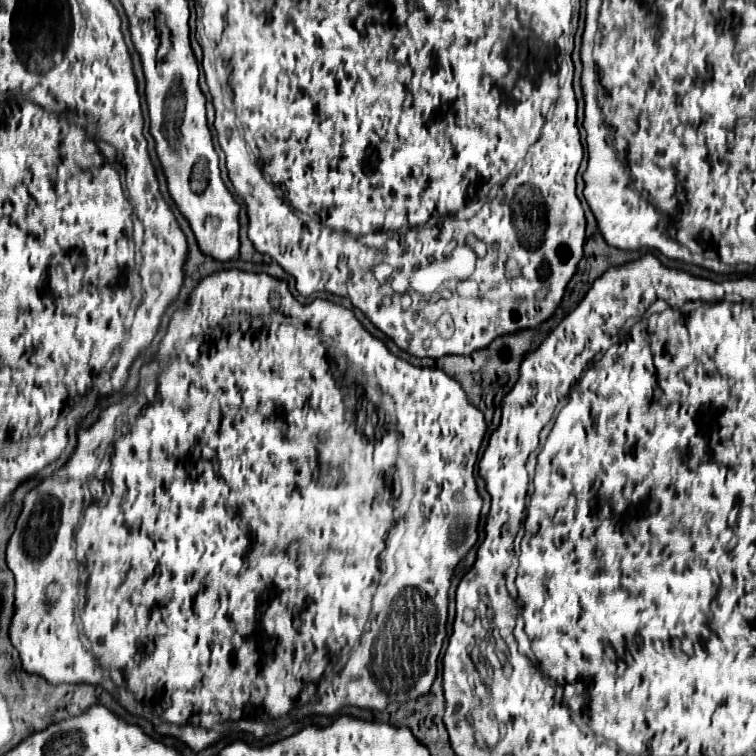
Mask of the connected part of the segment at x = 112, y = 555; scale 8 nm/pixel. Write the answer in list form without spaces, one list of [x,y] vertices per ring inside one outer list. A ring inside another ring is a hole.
[[[234,268],[234,270],[222,270],[222,272],[216,272],[216,274],[206,276],[206,278],[190,292],[190,296],[188,296],[188,308],[186,310],[176,310],[176,312],[172,314],[172,320],[170,320],[170,324],[168,324],[168,330],[166,330],[164,338],[162,338],[160,344],[158,344],[158,352],[154,354],[152,362],[146,364],[146,366],[142,368],[142,376],[140,376],[140,378],[142,378],[142,380],[140,380],[140,388],[136,390],[136,394],[134,394],[130,400],[125,400],[129,398],[125,397],[122,402],[112,403],[110,408],[107,408],[105,411],[102,410],[100,418],[98,418],[96,423],[92,424],[94,428],[90,426],[90,428],[80,428],[80,430],[78,430],[78,450],[74,450],[74,454],[72,454],[72,458],[68,460],[68,464],[66,464],[64,468],[60,468],[60,474],[62,474],[62,478],[66,478],[66,482],[61,483],[54,480],[54,476],[46,476],[36,488],[32,488],[32,490],[24,496],[22,512],[20,512],[20,516],[18,516],[18,520],[16,520],[16,530],[14,530],[14,534],[12,534],[10,542],[8,542],[8,548],[6,548],[6,564],[8,564],[8,568],[12,570],[12,574],[14,574],[14,578],[16,578],[16,600],[14,600],[14,614],[12,614],[12,620],[10,620],[10,630],[8,630],[8,634],[10,634],[12,646],[14,646],[14,648],[18,650],[18,654],[20,654],[22,668],[24,668],[28,674],[38,674],[38,676],[46,678],[50,684],[92,684],[92,686],[98,686],[98,684],[114,686],[110,680],[104,682],[104,678],[102,678],[102,668],[106,668],[106,670],[110,672],[112,678],[116,678],[116,670],[118,670],[118,672],[122,674],[122,680],[126,682],[126,688],[134,694],[134,700],[136,700],[136,702],[148,702],[148,704],[136,704],[136,716],[148,716],[148,718],[154,722],[154,728],[156,728],[156,732],[158,732],[160,736],[172,736],[172,738],[178,738],[178,740],[182,740],[184,744],[188,744],[194,752],[200,752],[200,750],[204,750],[204,748],[208,748],[208,746],[212,746],[212,744],[216,744],[216,742],[222,740],[222,732],[220,732],[220,730],[210,730],[210,728],[214,728],[218,722],[240,720],[240,718],[244,718],[248,706],[254,706],[254,708],[258,708],[260,712],[266,712],[268,718],[282,718],[282,716],[286,716],[286,714],[290,712],[290,708],[292,708],[292,704],[296,702],[298,694],[302,692],[302,686],[304,686],[304,684],[308,684],[308,686],[310,686],[310,684],[320,684],[320,680],[326,678],[324,674],[328,672],[328,668],[334,668],[334,670],[338,668],[342,652],[344,652],[344,650],[350,650],[352,646],[350,646],[350,636],[348,636],[346,640],[344,640],[344,638],[336,638],[336,630],[362,630],[362,632],[364,632],[364,626],[366,626],[366,622],[368,622],[368,618],[370,618],[370,610],[372,610],[372,598],[374,598],[374,594],[376,594],[376,586],[378,586],[378,578],[380,578],[381,554],[381,563],[386,569],[384,571],[385,579],[381,582],[384,582],[382,584],[390,584],[390,586],[394,588],[394,598],[390,600],[390,610],[388,610],[386,616],[382,616],[382,622],[370,622],[370,628],[364,632],[364,636],[362,636],[362,640],[360,640],[360,646],[354,650],[354,654],[350,656],[350,660],[348,660],[348,662],[338,670],[338,674],[334,676],[334,678],[338,678],[338,680],[334,680],[334,684],[332,684],[330,688],[326,688],[326,692],[320,692],[316,702],[310,702],[310,710],[312,710],[312,714],[326,714],[326,716],[336,714],[336,712],[340,712],[340,710],[346,708],[346,706],[356,706],[356,708],[362,708],[362,710],[384,710],[390,702],[396,702],[396,700],[398,700],[398,702],[408,702],[408,700],[416,700],[418,696],[428,694],[428,692],[430,692],[430,686],[432,686],[432,682],[434,682],[434,678],[436,678],[436,662],[438,662],[438,654],[440,654],[442,642],[444,642],[444,638],[446,638],[448,588],[450,588],[450,582],[452,582],[452,576],[454,576],[456,566],[458,566],[460,560],[472,550],[472,546],[474,546],[476,540],[478,540],[478,520],[480,520],[480,512],[482,512],[482,498],[480,498],[480,494],[478,494],[476,480],[474,480],[474,464],[476,464],[478,450],[480,450],[480,444],[482,444],[482,440],[484,440],[484,436],[486,436],[488,426],[486,426],[484,414],[482,414],[476,406],[470,406],[470,402],[468,402],[466,392],[462,390],[462,386],[458,386],[458,382],[456,382],[454,378],[450,378],[448,374],[444,374],[442,370],[436,370],[436,368],[416,368],[416,366],[404,362],[402,358],[392,356],[392,354],[388,352],[388,348],[384,346],[384,342],[378,340],[378,338],[374,338],[372,334],[368,334],[368,332],[362,328],[362,324],[354,318],[354,314],[352,314],[350,310],[346,310],[346,308],[342,308],[342,306],[336,306],[336,304],[332,304],[332,302],[328,302],[328,300],[314,300],[310,306],[300,304],[300,302],[290,294],[286,282],[276,280],[276,278],[272,278],[272,276],[266,276],[266,274],[242,272],[242,270],[236,270],[236,268]],[[384,406],[394,406],[394,414],[398,414],[398,430],[400,430],[400,434],[402,434],[400,440],[404,442],[404,446],[402,446],[402,456],[408,458],[408,462],[414,466],[414,474],[416,474],[416,480],[414,480],[414,482],[416,482],[416,496],[414,496],[414,502],[411,502],[408,512],[404,517],[405,534],[397,535],[397,542],[386,542],[386,534],[388,534],[388,530],[398,522],[400,510],[398,510],[398,498],[394,496],[394,482],[390,482],[390,472],[388,472],[390,466],[382,466],[382,462],[386,462],[386,458],[390,458],[390,454],[394,454],[394,452],[392,452],[392,442],[394,442],[394,440],[392,440],[392,438],[384,438],[384,440],[364,440],[364,438],[362,438],[362,434],[368,434],[368,428],[370,428],[370,434],[380,434],[380,436],[384,436],[384,434],[380,432],[380,430],[382,430],[382,424],[378,424],[378,418],[384,418],[384,416],[386,416],[386,414],[384,414]],[[366,414],[372,416],[370,420],[374,420],[370,426],[364,424]],[[92,440],[94,440],[96,446],[98,446],[98,442],[100,442],[100,450],[104,450],[104,453],[106,453],[106,456],[104,456],[104,458],[106,458],[106,466],[100,466],[100,470],[96,470],[96,472],[92,472],[92,468],[90,468],[90,466],[92,466],[94,454],[98,454],[96,446],[92,446]],[[362,452],[376,452],[376,456],[374,456],[374,460],[372,460],[372,458],[368,458],[368,456],[362,456]],[[88,478],[92,478],[92,480],[88,482],[88,492],[84,492],[84,490],[72,492],[70,482],[72,482],[72,484],[78,484],[80,480],[88,480]],[[370,486],[378,486],[378,498],[374,498],[374,494],[370,494],[370,498],[366,498],[366,490],[370,490]],[[72,562],[74,562],[74,567],[63,568],[67,563],[72,564]],[[78,572],[80,572],[80,574],[88,574],[84,586],[80,588],[80,592],[78,592]],[[76,604],[78,604],[80,618],[82,618],[82,632],[78,630],[78,622],[76,622],[76,616],[74,616]],[[82,634],[88,638],[92,654],[90,654],[90,650],[84,648],[84,644],[82,644]],[[192,716],[198,716],[200,726],[190,726],[190,724],[186,724],[186,722],[190,722]]]

